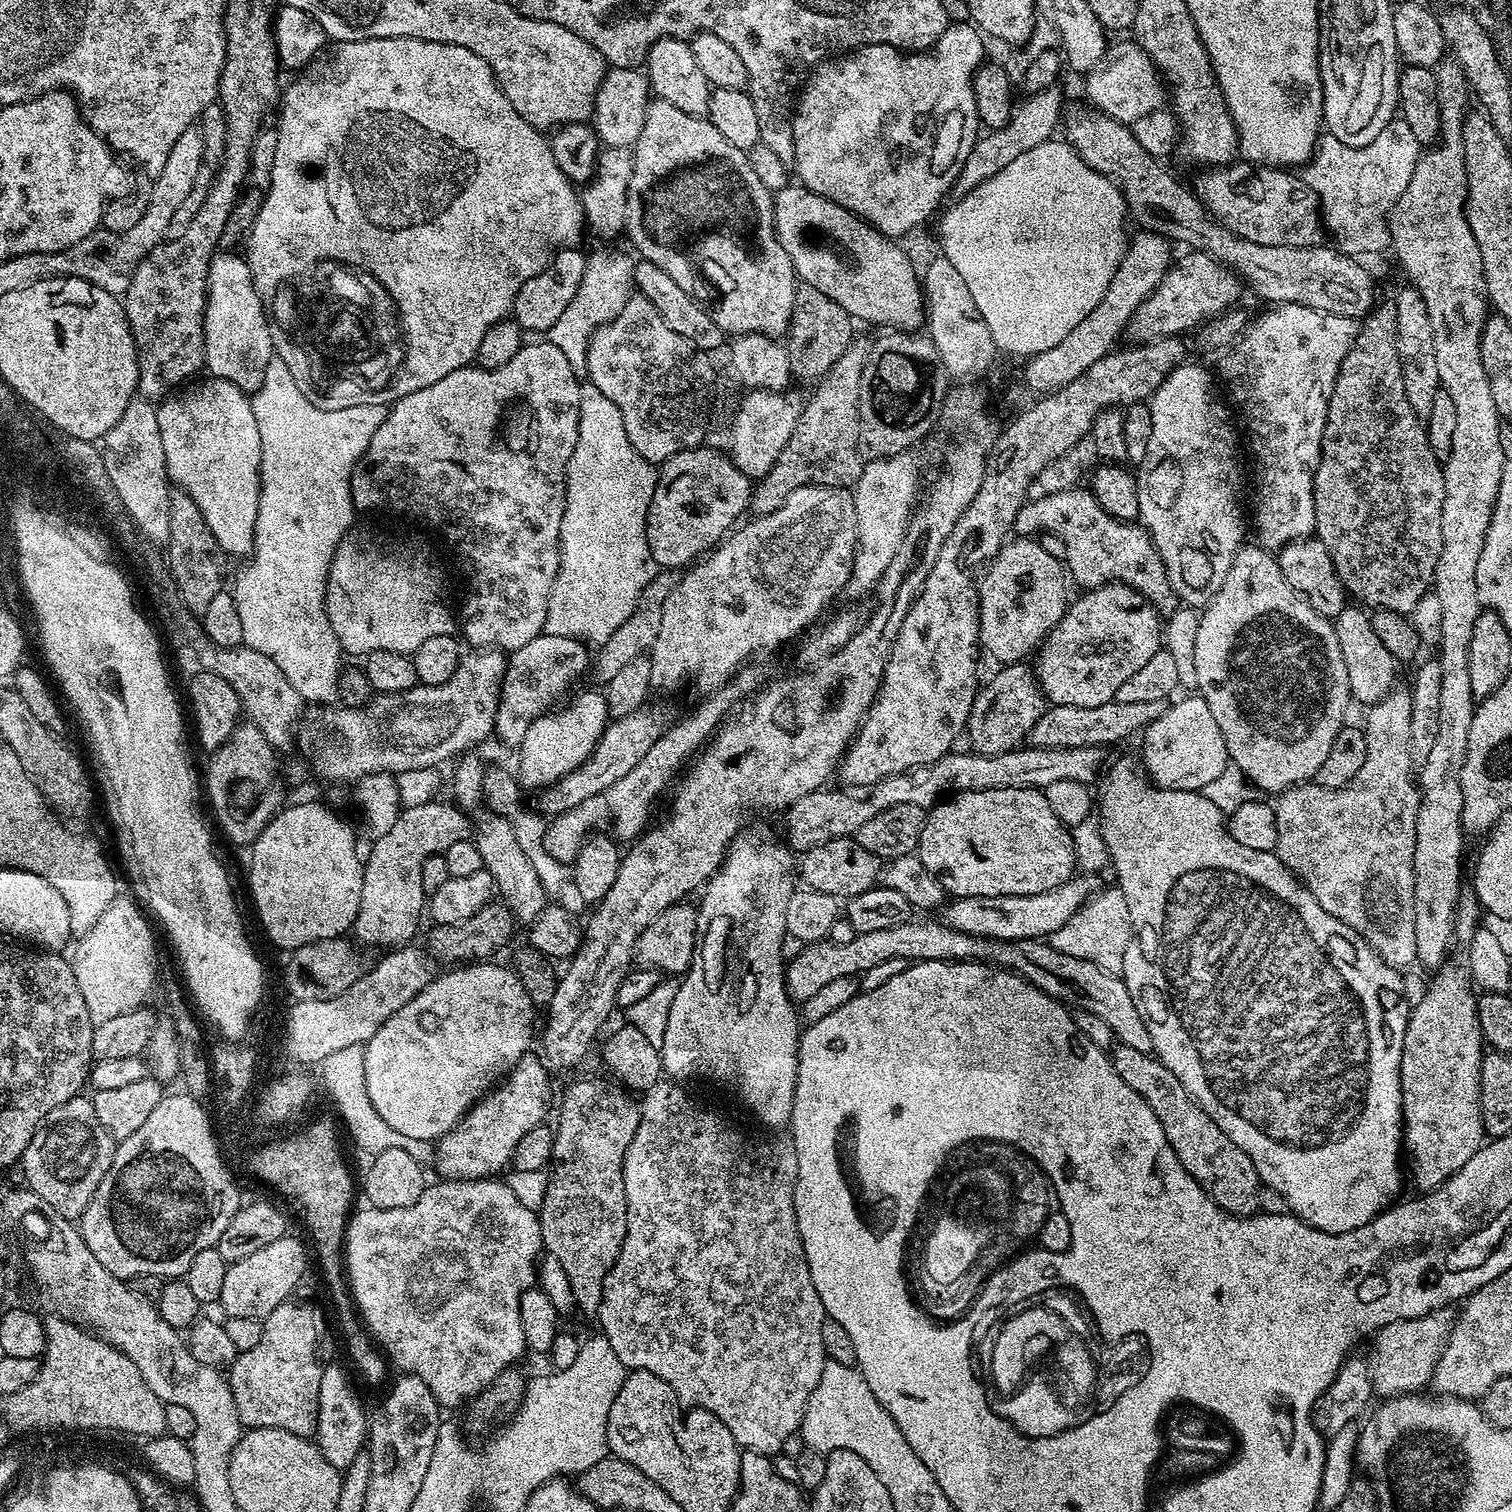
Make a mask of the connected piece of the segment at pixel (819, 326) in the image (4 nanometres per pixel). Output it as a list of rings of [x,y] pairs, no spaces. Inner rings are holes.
[[[801,283],[796,290],[794,310],[786,333],[786,347],[793,377],[797,381],[799,379],[812,380],[811,382],[823,380],[830,366],[834,366],[834,362],[842,358],[846,346],[852,344],[854,339],[852,327],[854,327],[852,315],[842,310],[842,306],[834,302],[834,298],[826,298],[822,290],[814,290],[814,286]]]

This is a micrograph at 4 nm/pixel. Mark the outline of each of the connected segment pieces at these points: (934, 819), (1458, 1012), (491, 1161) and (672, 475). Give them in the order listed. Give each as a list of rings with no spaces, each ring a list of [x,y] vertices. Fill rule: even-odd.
[[[995,788],[994,790],[974,790],[973,792],[958,792],[955,796],[947,797],[935,805],[928,812],[928,817],[922,830],[922,838],[918,855],[922,866],[930,870],[940,879],[941,886],[945,893],[953,897],[962,896],[1009,896],[1010,894],[1042,894],[1042,890],[1054,890],[1054,886],[1062,886],[1077,871],[1076,854],[1074,852],[1074,842],[1072,833],[1067,824],[1063,824],[1054,814],[1052,801],[1039,788]]]
[[[1445,962],[1431,973],[1432,981],[1424,997],[1409,1011],[1406,1038],[1402,1042],[1400,1089],[1404,1107],[1403,1147],[1412,1155],[1412,1172],[1420,1190],[1441,1188],[1445,1182],[1486,1142],[1482,1110],[1480,1109],[1480,1067],[1486,1055],[1484,1035],[1478,1026],[1476,1013],[1477,989],[1463,963]]]
[[[525,1054],[518,1063],[514,1065],[511,1072],[492,1089],[488,1095],[477,1100],[476,1105],[457,1122],[456,1125],[445,1135],[435,1141],[434,1167],[446,1180],[483,1180],[495,1177],[502,1168],[509,1167],[514,1146],[534,1126],[545,1123],[544,1115],[548,1112],[548,1099],[552,1096],[552,1084],[548,1081],[550,1069],[539,1055]]]
[[[708,447],[687,448],[659,465],[654,498],[650,502],[650,510],[646,518],[646,538],[650,546],[650,554],[661,569],[687,569],[693,561],[703,557],[709,549],[725,539],[730,529],[737,523],[735,520],[744,511],[746,513],[749,511],[753,481],[746,474],[742,474],[738,466],[734,466],[731,456],[721,449],[720,453],[718,449]]]

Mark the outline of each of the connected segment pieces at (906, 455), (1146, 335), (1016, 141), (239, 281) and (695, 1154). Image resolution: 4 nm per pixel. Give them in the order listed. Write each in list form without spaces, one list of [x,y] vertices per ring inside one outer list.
[[[906,451],[896,456],[867,461],[862,470],[862,478],[858,478],[851,489],[854,514],[858,514],[858,538],[852,573],[844,583],[845,597],[856,600],[866,592],[871,593],[882,578],[886,566],[890,566],[894,554],[898,554],[898,546],[902,544],[908,522],[912,519],[921,495],[920,468],[912,455],[911,451]]]
[[[1195,250],[1185,251],[1185,256],[1175,261],[1168,273],[1162,278],[1162,282],[1156,287],[1156,291],[1148,295],[1138,306],[1138,310],[1130,318],[1126,329],[1126,336],[1129,341],[1146,344],[1153,340],[1162,340],[1165,336],[1183,337],[1184,332],[1199,329],[1205,322],[1229,311],[1232,304],[1240,296],[1242,281],[1231,268],[1224,264],[1219,264],[1214,257],[1208,256],[1204,252]]]
[[[1059,87],[1043,88],[1041,92],[1031,93],[1024,105],[1017,107],[1012,113],[1010,122],[1001,128],[985,131],[977,139],[973,149],[970,150],[968,161],[962,166],[960,176],[957,178],[954,192],[957,197],[962,197],[967,192],[973,192],[984,180],[994,178],[998,170],[1006,170],[1018,154],[1026,154],[1026,150],[1034,150],[1034,146],[1042,146],[1042,142],[1053,139],[1057,135],[1058,125],[1065,111],[1064,96],[1059,92]]]
[[[232,250],[212,257],[208,271],[208,301],[204,307],[204,368],[213,377],[234,382],[243,392],[254,393],[262,386],[266,366],[274,358],[268,316],[252,285],[247,259]]]
[[[662,1078],[654,1086],[650,1086],[639,1101],[640,1121],[638,1122],[638,1130],[634,1130],[634,1142],[630,1142],[630,1146],[626,1150],[626,1158],[624,1159],[626,1230],[628,1233],[624,1235],[622,1250],[618,1254],[615,1266],[608,1271],[604,1279],[602,1302],[600,1303],[598,1313],[598,1319],[600,1319],[599,1331],[608,1339],[610,1346],[614,1346],[614,1354],[618,1354],[618,1358],[624,1363],[625,1369],[649,1372],[658,1378],[662,1378],[662,1382],[666,1382],[666,1386],[670,1386],[670,1390],[676,1395],[676,1399],[680,1401],[681,1405],[704,1408],[710,1414],[714,1414],[718,1418],[718,1422],[722,1422],[722,1426],[726,1426],[726,1430],[730,1430],[730,1434],[734,1434],[736,1443],[740,1445],[741,1449],[750,1452],[760,1452],[764,1456],[773,1457],[781,1451],[787,1436],[799,1432],[800,1423],[808,1405],[808,1399],[810,1394],[814,1394],[814,1386],[818,1386],[818,1378],[822,1378],[822,1370],[826,1363],[824,1347],[822,1346],[822,1322],[826,1319],[826,1313],[822,1306],[822,1298],[818,1298],[818,1290],[814,1290],[814,1282],[810,1282],[810,1266],[806,1262],[806,1254],[802,1250],[802,1238],[798,1234],[798,1222],[796,1221],[796,1211],[794,1210],[794,1190],[796,1189],[796,1179],[798,1178],[798,1154],[794,1150],[794,1142],[791,1135],[768,1134],[772,1136],[747,1136],[746,1133],[739,1132],[736,1128],[731,1128],[718,1113],[711,1112],[710,1109],[703,1108],[700,1104],[695,1104],[688,1097],[688,1092],[684,1088],[687,1087],[683,1083]]]

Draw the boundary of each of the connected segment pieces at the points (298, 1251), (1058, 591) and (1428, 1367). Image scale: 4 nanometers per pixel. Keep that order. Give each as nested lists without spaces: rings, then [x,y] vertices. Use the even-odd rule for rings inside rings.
[[[282,1236],[248,1258],[229,1264],[226,1282],[222,1282],[222,1294],[218,1301],[219,1307],[224,1307],[225,1317],[263,1320],[272,1313],[274,1306],[278,1306],[295,1293],[292,1291],[299,1286],[300,1279],[308,1268],[308,1252],[304,1249],[305,1241],[295,1240],[292,1236]]]
[[[1012,538],[1012,539],[1009,539],[1007,542],[1000,545],[1000,551],[997,552],[996,555],[992,557],[992,559],[991,559],[990,563],[987,565],[987,567],[985,567],[983,569],[982,575],[979,577],[979,580],[978,580],[978,591],[980,593],[980,635],[978,637],[978,644],[979,644],[979,647],[981,649],[983,649],[983,651],[985,648],[985,650],[988,651],[989,654],[992,655],[993,658],[997,660],[998,663],[996,663],[996,664],[1000,665],[1000,666],[1021,663],[1021,661],[1023,661],[1026,657],[1024,655],[1026,655],[1028,652],[1028,644],[1033,644],[1033,646],[1039,645],[1041,643],[1041,641],[1043,641],[1044,637],[1047,636],[1048,633],[1052,631],[1052,627],[1054,625],[1056,625],[1057,622],[1059,622],[1060,617],[1064,615],[1064,609],[1066,607],[1066,599],[1064,600],[1064,580],[1062,577],[1060,577],[1061,561],[1058,559],[1058,556],[1057,556],[1058,561],[1056,561],[1055,554],[1052,552],[1047,552],[1047,550],[1044,549],[1043,546],[1040,545],[1038,541],[1036,541],[1039,539],[1036,539],[1036,538],[1016,538],[1016,539],[1020,539],[1020,540],[1015,540],[1015,538]]]
[[[1451,1307],[1439,1308],[1425,1316],[1390,1322],[1390,1326],[1381,1328],[1379,1332],[1375,1333],[1376,1357],[1371,1357],[1370,1367],[1372,1370],[1372,1390],[1377,1397],[1407,1396],[1419,1393],[1429,1387],[1434,1370],[1438,1366],[1438,1358],[1448,1344],[1452,1327],[1456,1325],[1457,1313],[1452,1311]]]

